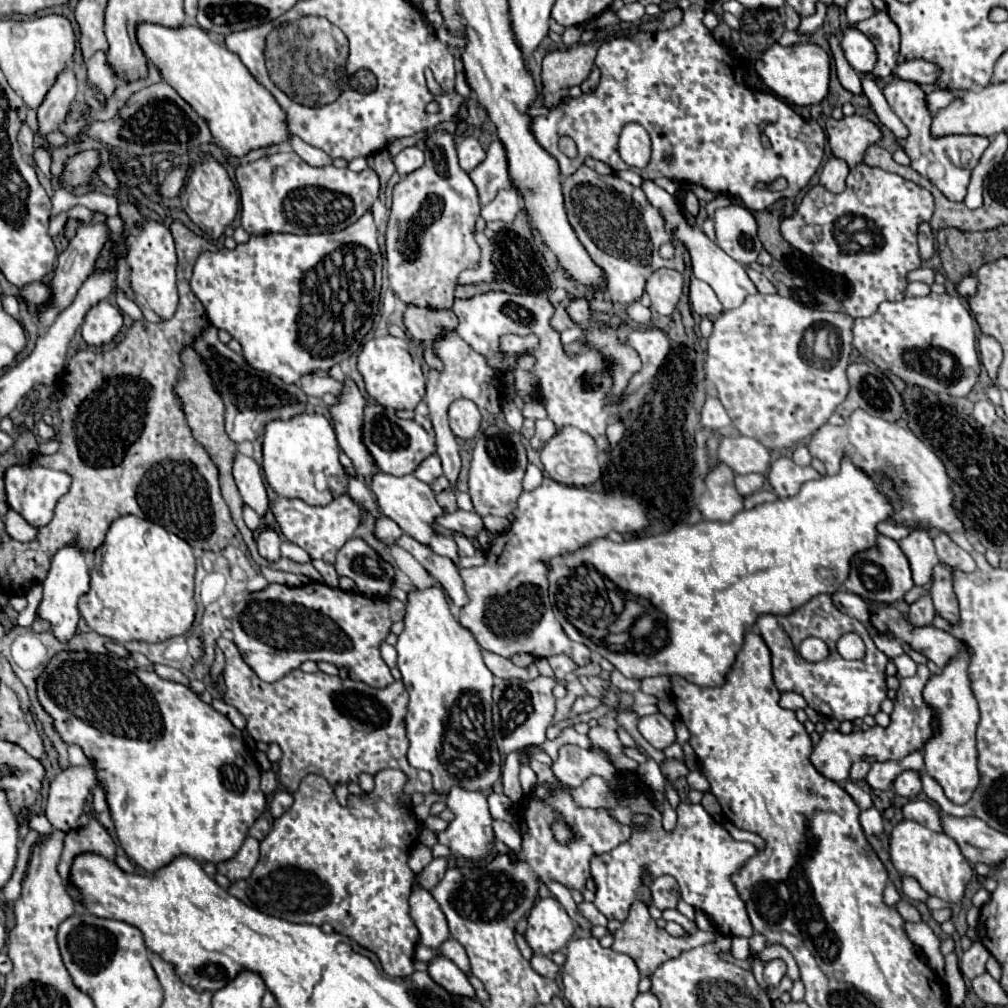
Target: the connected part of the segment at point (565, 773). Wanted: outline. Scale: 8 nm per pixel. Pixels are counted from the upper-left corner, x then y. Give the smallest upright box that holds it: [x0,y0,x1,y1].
[551,745,617,787]

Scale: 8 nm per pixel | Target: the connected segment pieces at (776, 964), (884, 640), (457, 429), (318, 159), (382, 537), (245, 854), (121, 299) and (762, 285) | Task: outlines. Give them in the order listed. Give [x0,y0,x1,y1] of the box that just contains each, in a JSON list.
[[765,959,787,985],[873,635,903,659],[449,399,481,439],[287,133,331,167],[375,517,403,547],[217,837,259,881],[117,291,143,321],[747,269,775,293]]

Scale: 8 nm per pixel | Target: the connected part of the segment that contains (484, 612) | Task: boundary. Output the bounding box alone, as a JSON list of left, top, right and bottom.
[459,477,645,665]

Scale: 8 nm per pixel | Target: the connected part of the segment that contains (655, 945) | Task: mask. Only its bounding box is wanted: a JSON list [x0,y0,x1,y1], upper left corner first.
[613,901,715,977]

